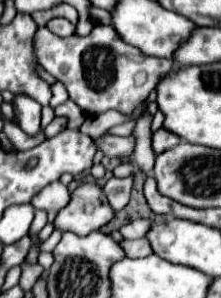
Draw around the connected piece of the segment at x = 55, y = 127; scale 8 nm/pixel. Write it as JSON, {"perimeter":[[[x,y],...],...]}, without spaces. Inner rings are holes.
{"perimeter":[[[54,117],[54,121],[44,129],[46,137],[52,137],[52,135],[58,135],[60,131],[64,131],[68,127],[68,119],[66,117]]]}

